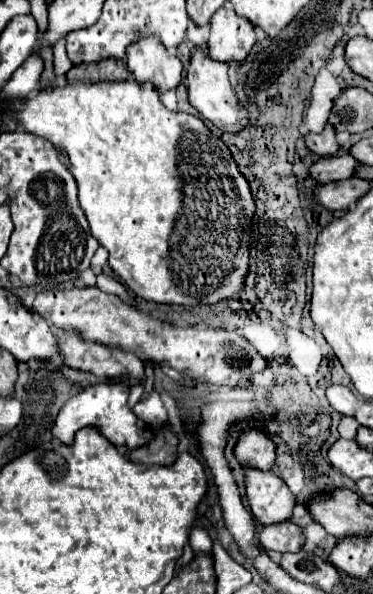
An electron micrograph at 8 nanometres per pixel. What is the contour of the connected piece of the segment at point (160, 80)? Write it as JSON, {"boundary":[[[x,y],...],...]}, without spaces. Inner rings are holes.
{"boundary":[[[153,37],[149,41],[137,41],[137,45],[129,47],[127,53],[127,69],[139,83],[153,83],[157,91],[175,89],[181,81],[183,63],[175,59],[167,49],[161,49]]]}

